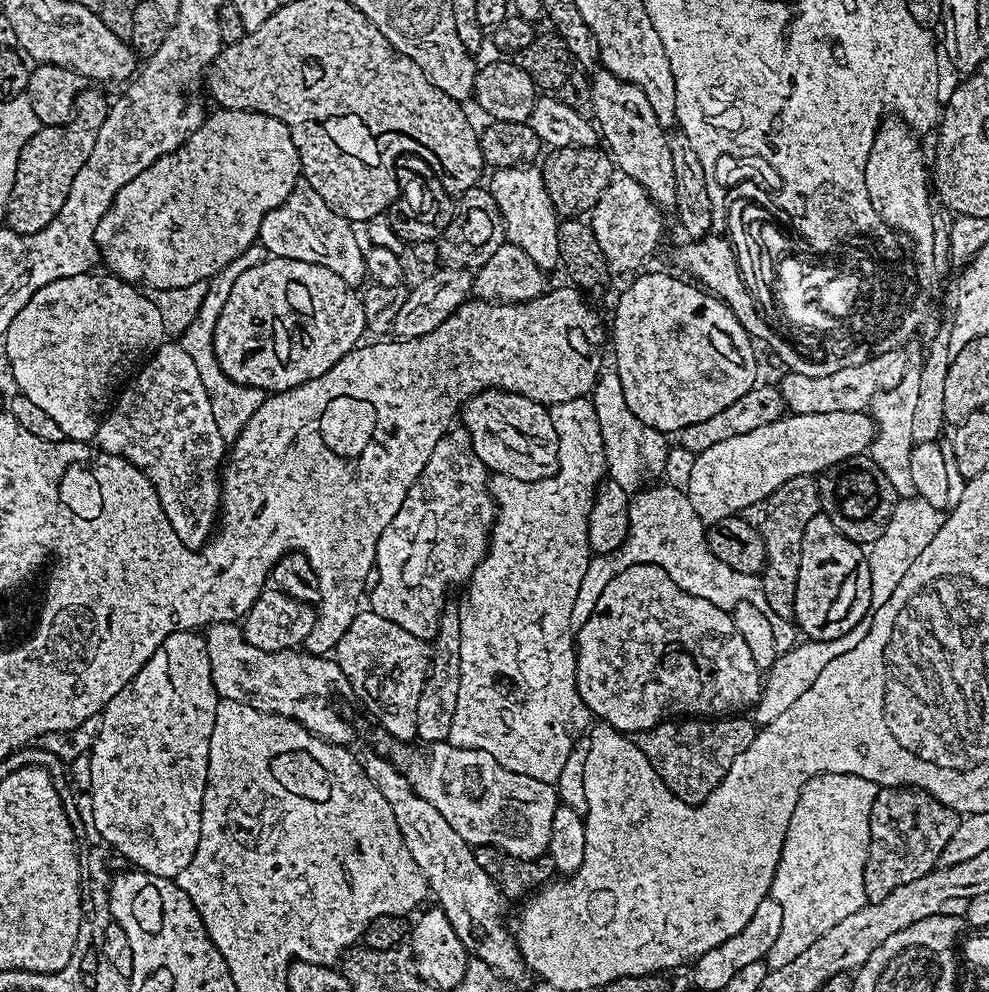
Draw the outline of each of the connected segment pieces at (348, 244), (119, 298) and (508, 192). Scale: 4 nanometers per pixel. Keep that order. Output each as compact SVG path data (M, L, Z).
M299 183L296 189L266 218L262 218L259 243L264 243L264 248L269 257L281 256L298 262L310 262L318 266L326 266L326 270L334 270L342 282L353 286L365 283L368 275L368 263L364 261L365 249L360 248L360 240L356 237L353 225L339 216L314 190L306 183Z
M87 271L70 278L58 278L58 282L42 286L42 290L38 290L38 294L34 294L34 298L30 298L30 302L26 302L18 314L14 314L14 322L10 322L2 334L4 352L8 355L18 392L30 398L43 413L54 418L64 439L85 442L95 437L110 401L119 393L125 381L141 367L145 357L155 352L166 340L162 314L158 306L154 306L151 295L118 276L92 275L91 271Z
M536 166L523 168L497 168L492 175L492 200L504 220L507 243L521 247L543 270L561 263L558 244L559 223L550 194L546 192L541 169Z

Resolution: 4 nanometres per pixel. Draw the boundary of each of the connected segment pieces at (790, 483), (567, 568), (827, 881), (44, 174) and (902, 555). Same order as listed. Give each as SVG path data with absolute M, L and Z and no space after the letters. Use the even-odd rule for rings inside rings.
M799 476L782 482L778 490L754 502L754 506L745 508L742 513L744 520L750 522L750 526L754 526L766 542L768 563L764 565L762 577L768 612L777 621L792 622L796 619L794 602L796 601L800 555L802 554L802 534L806 534L806 522L810 522L810 518L821 515L821 512L819 483L813 477Z
M499 474L491 477L492 496L496 502L496 520L489 538L488 551L473 576L466 584L468 590L468 609L464 612L464 621L458 624L460 630L460 679L459 680L488 680L488 682L500 682L506 684L506 694L513 702L513 718L506 722L504 732L504 744L502 734L496 734L496 750L493 756L504 769L511 770L516 774L526 774L527 777L538 778L539 781L557 783L563 774L566 764L572 754L576 738L591 727L593 715L577 690L576 680L576 648L575 633L570 626L570 615L574 608L574 601L578 596L578 588L585 577L586 568L592 557L589 546L589 518L593 508L593 498L596 496L598 487L594 484L564 484L564 480L555 480L550 477L542 481L526 482L518 478L510 478Z
M820 772L810 778L806 786L802 786L798 806L794 806L794 814L790 814L790 826L786 830L780 861L772 879L770 896L778 902L778 906L782 906L782 931L778 933L778 942L774 942L768 951L766 964L769 969L794 962L794 958L798 958L810 942L822 938L830 926L865 907L864 867L870 862L868 843L874 840L870 834L870 818L873 816L874 798L880 789L879 784L849 772Z
M99 87L82 89L76 99L76 110L67 124L41 126L34 138L22 146L6 217L7 227L14 229L19 236L29 236L54 222L58 210L62 210L62 202L66 202L66 194L70 194L70 186L74 186L78 170L86 166L86 158L90 158L94 142L98 142L98 130L102 122L106 122L110 107L109 97L104 97L96 88Z
M904 498L899 501L882 534L867 549L868 565L870 566L870 582L872 583L872 607L873 609L886 606L890 594L898 590L898 582L906 578L906 570L914 566L914 558L930 546L934 534L944 524L945 513L941 509L930 506L930 502L919 498Z

